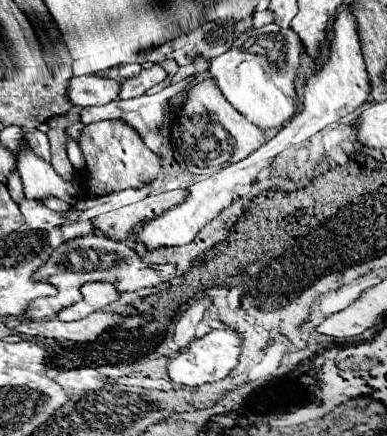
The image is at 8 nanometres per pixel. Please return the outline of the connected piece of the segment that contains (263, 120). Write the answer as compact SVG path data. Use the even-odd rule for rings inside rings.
M271 23L243 33L229 51L207 61L207 71L217 81L225 99L251 123L263 131L283 127L297 111L293 81L299 65L299 47L303 45L291 29Z

